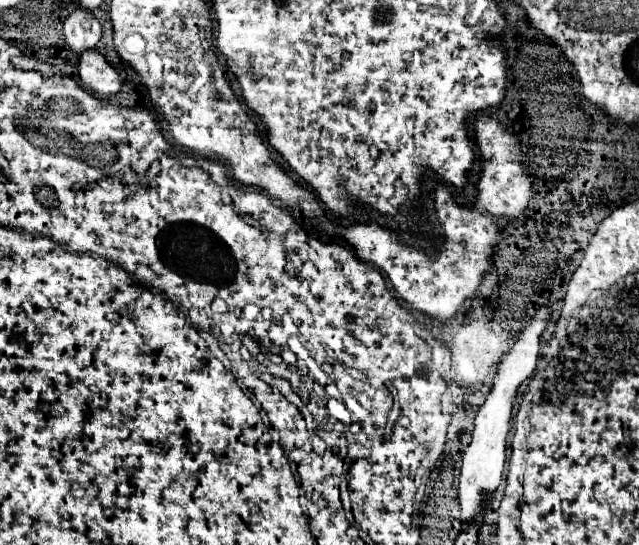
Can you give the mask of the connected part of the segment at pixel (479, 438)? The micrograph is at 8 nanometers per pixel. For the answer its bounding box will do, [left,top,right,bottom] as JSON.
[459,304,551,522]

